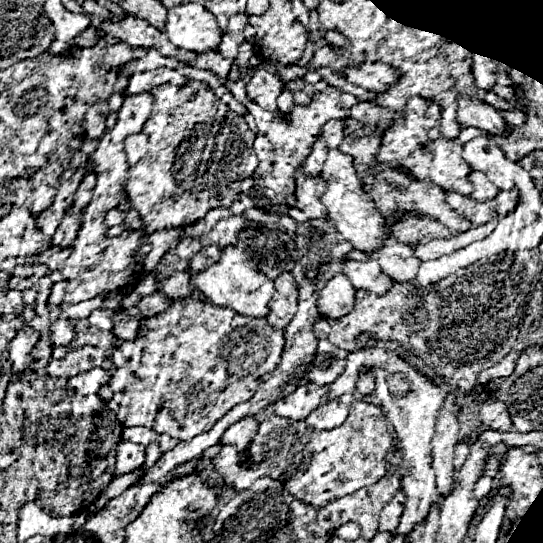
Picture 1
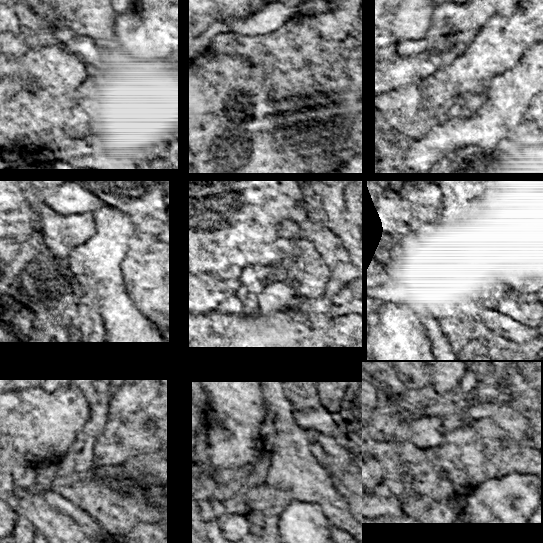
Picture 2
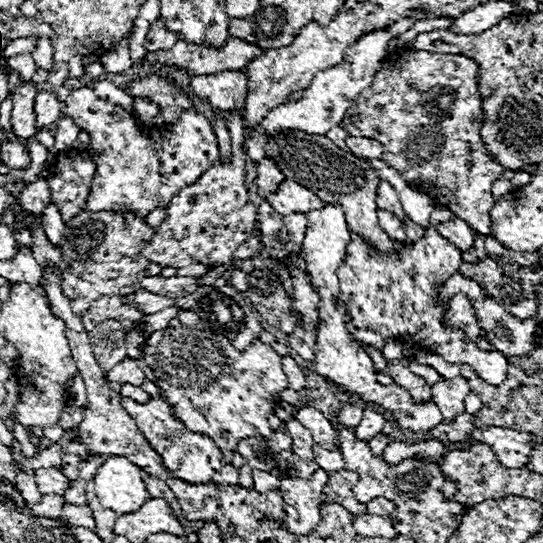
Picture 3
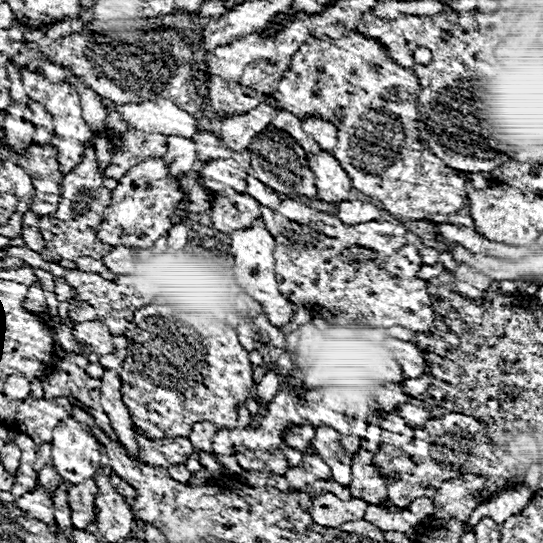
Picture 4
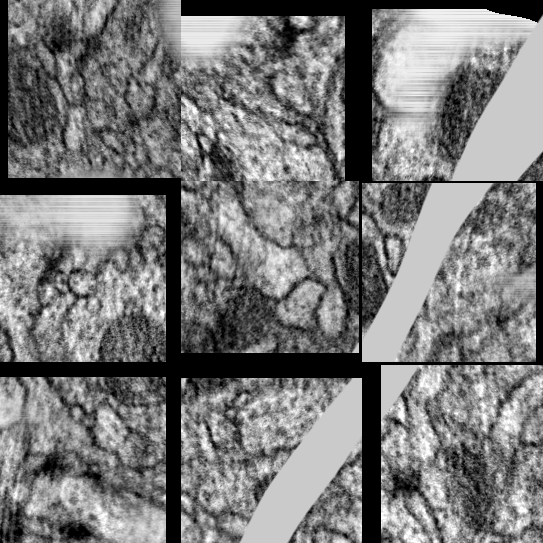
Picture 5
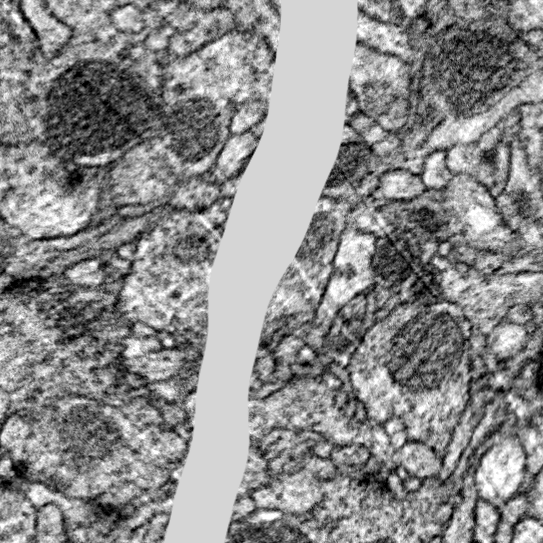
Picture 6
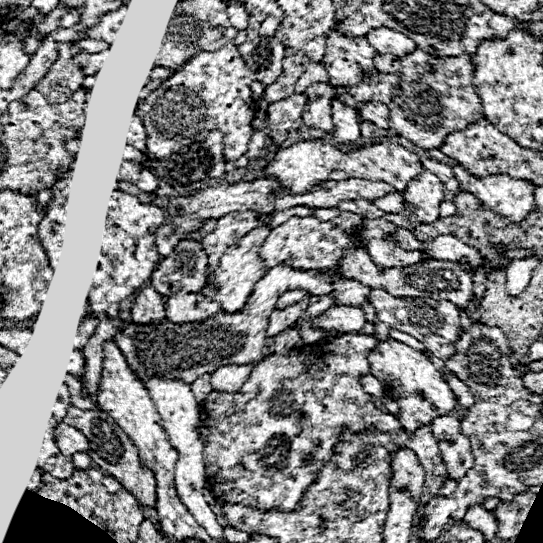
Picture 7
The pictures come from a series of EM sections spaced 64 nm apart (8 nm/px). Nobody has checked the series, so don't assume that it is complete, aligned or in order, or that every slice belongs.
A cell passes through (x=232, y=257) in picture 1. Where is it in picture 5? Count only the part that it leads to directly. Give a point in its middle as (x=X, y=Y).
(x=276, y=270)

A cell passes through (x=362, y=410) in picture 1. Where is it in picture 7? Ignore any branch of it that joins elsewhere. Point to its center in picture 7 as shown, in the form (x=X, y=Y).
(x=264, y=442)

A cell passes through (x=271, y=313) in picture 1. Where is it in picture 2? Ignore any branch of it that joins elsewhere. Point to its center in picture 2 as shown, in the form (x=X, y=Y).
(x=64, y=235)

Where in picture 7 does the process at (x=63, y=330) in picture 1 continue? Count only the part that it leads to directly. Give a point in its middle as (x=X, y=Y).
(x=444, y=172)

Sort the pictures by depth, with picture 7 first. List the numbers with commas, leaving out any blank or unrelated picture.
7, 3, 2, 5, 4, 6, 1

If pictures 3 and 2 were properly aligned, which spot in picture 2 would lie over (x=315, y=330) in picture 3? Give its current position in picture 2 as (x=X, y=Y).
(x=102, y=317)

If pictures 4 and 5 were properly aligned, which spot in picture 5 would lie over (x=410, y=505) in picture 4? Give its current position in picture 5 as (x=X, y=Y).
(x=79, y=56)

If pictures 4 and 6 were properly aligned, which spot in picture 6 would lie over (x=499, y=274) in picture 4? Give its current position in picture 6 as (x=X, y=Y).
(x=56, y=264)

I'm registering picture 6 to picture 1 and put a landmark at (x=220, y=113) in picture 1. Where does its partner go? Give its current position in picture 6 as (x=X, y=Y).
(x=459, y=368)

